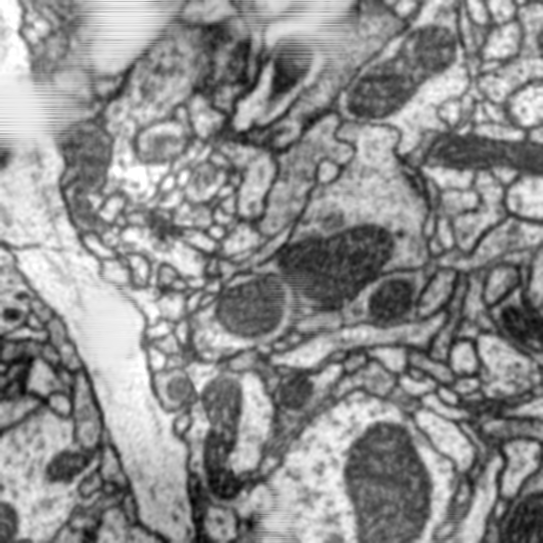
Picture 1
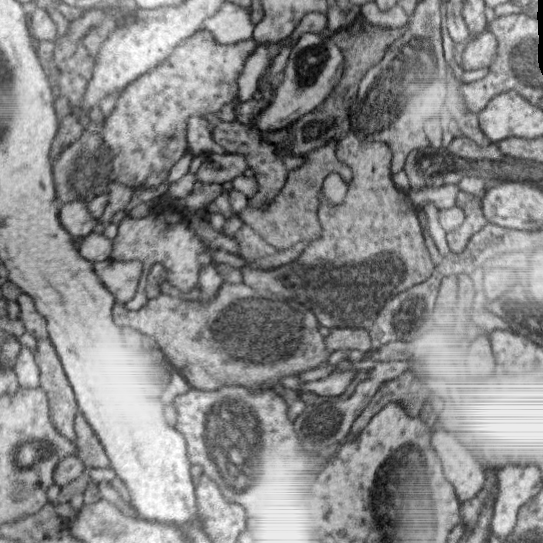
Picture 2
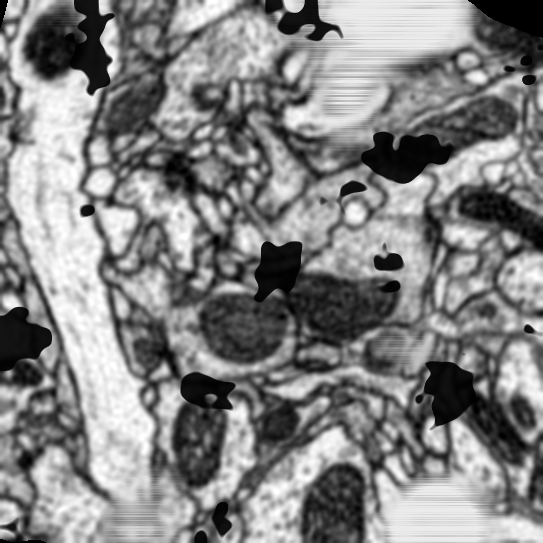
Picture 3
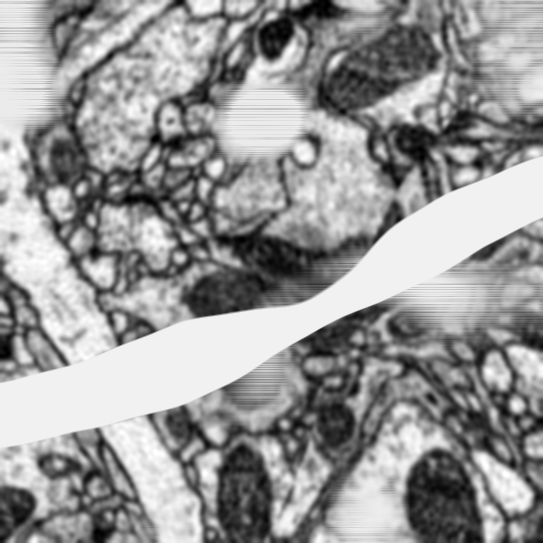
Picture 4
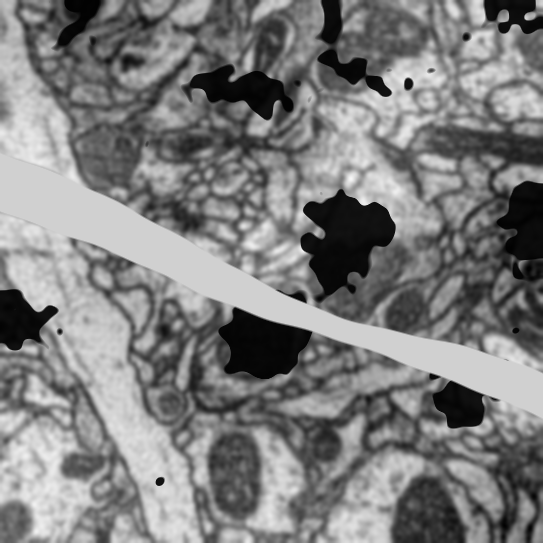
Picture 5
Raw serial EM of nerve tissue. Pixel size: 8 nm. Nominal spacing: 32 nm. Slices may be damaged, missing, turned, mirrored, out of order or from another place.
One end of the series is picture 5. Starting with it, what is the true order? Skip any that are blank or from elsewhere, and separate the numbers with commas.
5, 1, 3, 2, 4

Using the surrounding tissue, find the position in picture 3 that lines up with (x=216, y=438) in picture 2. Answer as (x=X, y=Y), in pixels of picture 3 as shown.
(x=185, y=429)

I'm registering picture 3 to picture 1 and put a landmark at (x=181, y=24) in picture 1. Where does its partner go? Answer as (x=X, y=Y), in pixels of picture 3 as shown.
(x=254, y=11)

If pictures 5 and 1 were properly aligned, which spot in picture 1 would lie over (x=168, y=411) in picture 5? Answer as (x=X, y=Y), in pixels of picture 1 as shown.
(x=174, y=398)

